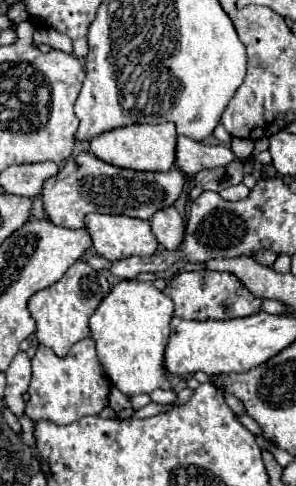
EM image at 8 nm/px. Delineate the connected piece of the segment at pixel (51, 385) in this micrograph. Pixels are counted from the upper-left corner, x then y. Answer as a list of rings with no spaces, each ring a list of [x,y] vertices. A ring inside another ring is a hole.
[[[92,338],[76,342],[66,358],[58,358],[50,348],[38,346],[32,358],[32,380],[28,386],[30,400],[26,402],[26,416],[32,422],[48,420],[54,424],[72,424],[84,416],[98,416],[108,406],[110,380],[104,374]]]

